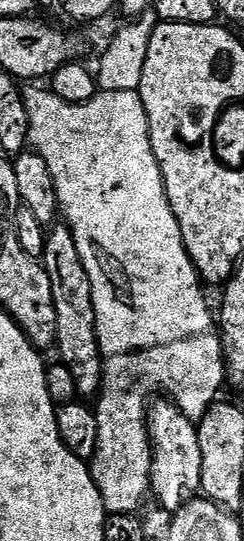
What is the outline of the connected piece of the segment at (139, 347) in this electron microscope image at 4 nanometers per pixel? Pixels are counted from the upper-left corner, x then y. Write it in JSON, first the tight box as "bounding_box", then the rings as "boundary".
{"bounding_box":[24,87,226,515],"boundary":[[[30,87],[25,90],[24,96],[26,99],[26,106],[28,107],[28,123],[30,124],[30,143],[29,148],[40,155],[44,159],[44,163],[48,163],[48,171],[52,171],[52,179],[56,183],[56,195],[58,196],[58,207],[61,216],[64,218],[65,224],[69,225],[72,235],[76,239],[76,247],[80,250],[80,259],[84,259],[84,271],[88,271],[88,279],[92,283],[92,307],[96,307],[96,339],[100,343],[100,351],[102,352],[102,392],[96,401],[96,412],[98,415],[98,426],[100,427],[100,439],[98,440],[98,449],[94,452],[94,458],[89,461],[90,474],[96,483],[96,487],[100,491],[100,499],[104,499],[104,507],[107,514],[113,515],[115,513],[133,513],[139,512],[138,508],[142,505],[142,500],[148,497],[150,493],[150,430],[146,424],[146,415],[148,412],[148,402],[151,400],[150,393],[158,393],[165,395],[169,400],[177,405],[178,410],[191,421],[197,423],[201,421],[206,412],[209,411],[210,406],[219,400],[218,392],[221,391],[222,385],[226,381],[226,361],[222,358],[222,338],[220,336],[219,326],[216,324],[216,317],[210,314],[210,305],[206,302],[207,290],[204,288],[204,282],[198,276],[198,268],[192,263],[192,259],[188,255],[188,251],[184,247],[184,239],[180,235],[180,227],[176,215],[170,206],[170,200],[166,194],[166,184],[162,178],[160,167],[156,163],[156,155],[152,151],[152,143],[150,142],[150,124],[148,123],[148,115],[144,111],[144,103],[142,97],[136,91],[116,91],[115,93],[97,92],[94,94],[91,101],[85,101],[77,105],[76,103],[68,103],[64,99],[60,99],[49,88],[34,89],[38,87]]]}

